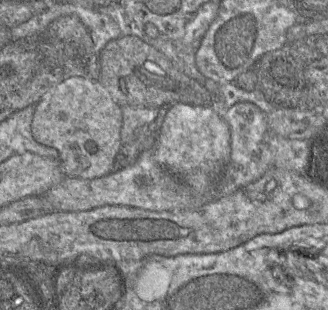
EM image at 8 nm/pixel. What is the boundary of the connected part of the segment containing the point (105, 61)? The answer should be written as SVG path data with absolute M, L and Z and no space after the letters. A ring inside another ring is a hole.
M121 36L108 42L99 54L99 68L100 83L120 107L160 108L167 103L207 106L216 101L216 87L220 85L206 78L204 83L198 83L181 72L164 54L135 36Z

